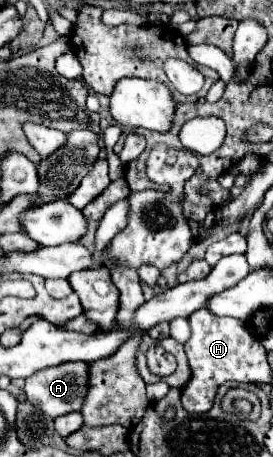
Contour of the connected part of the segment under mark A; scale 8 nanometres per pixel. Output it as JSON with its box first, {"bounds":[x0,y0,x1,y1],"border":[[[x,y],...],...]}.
{"bounds":[24,363,88,419],"border":[[[64,363],[58,367],[46,367],[34,373],[32,377],[28,377],[24,385],[26,399],[32,401],[34,407],[38,407],[42,413],[46,413],[52,419],[78,411],[84,403],[86,391],[88,391],[88,365],[86,363]]]}

